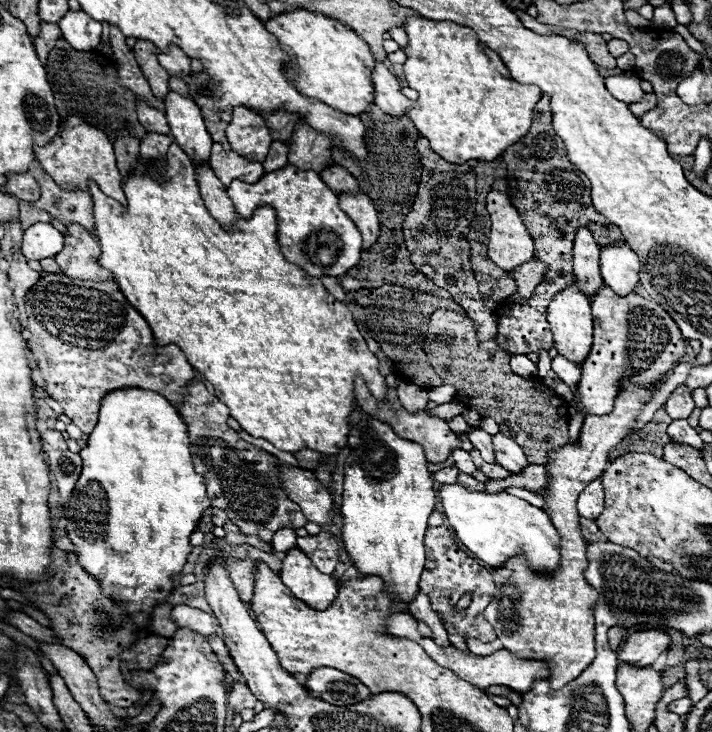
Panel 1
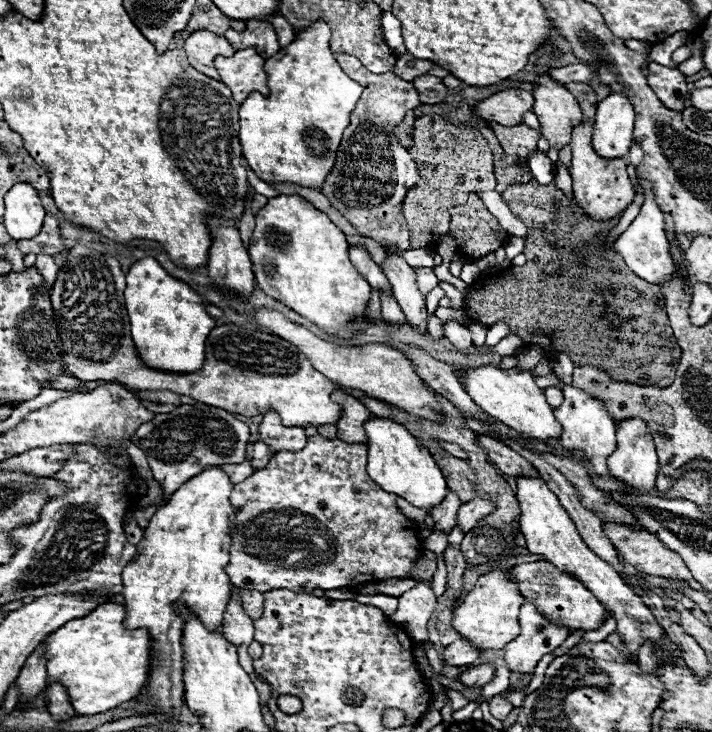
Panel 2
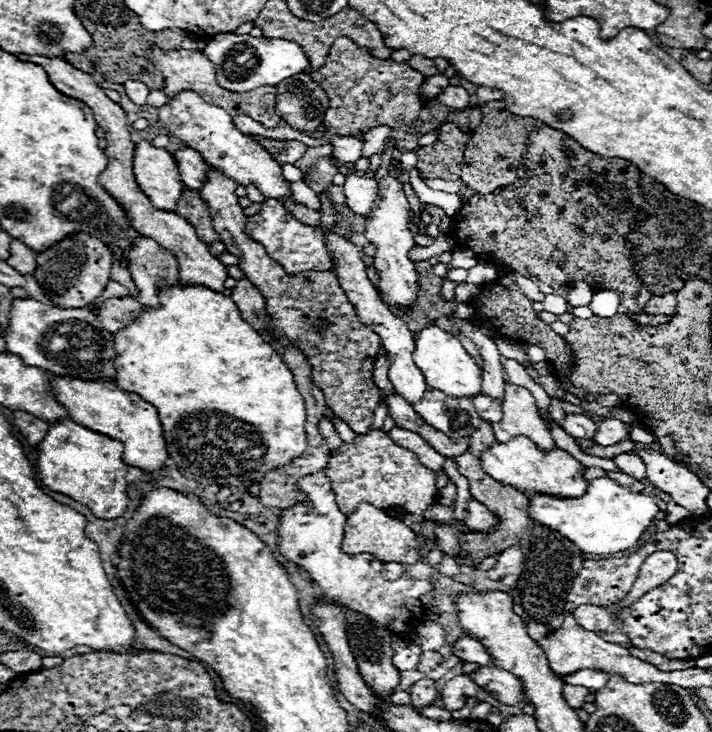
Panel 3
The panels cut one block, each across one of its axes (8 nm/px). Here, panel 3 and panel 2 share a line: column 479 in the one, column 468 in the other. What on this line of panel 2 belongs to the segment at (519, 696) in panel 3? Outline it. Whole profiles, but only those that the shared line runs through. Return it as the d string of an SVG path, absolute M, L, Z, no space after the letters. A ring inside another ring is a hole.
M486 662L486 664L478 664L474 668L468 668L464 670L458 680L466 686L472 686L472 688L480 688L484 684L488 684L492 678L494 678L494 664L492 662Z

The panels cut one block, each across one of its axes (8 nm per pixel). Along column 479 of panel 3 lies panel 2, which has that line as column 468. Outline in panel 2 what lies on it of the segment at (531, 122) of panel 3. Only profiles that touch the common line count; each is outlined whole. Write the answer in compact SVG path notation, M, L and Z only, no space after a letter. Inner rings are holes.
M430 114L416 120L414 128L414 146L408 148L412 158L418 162L422 180L406 194L404 200L404 218L410 228L410 248L426 248L438 242L450 226L450 208L466 204L470 192L484 192L494 188L492 172L492 152L486 144L486 138L470 128L458 128L446 118Z

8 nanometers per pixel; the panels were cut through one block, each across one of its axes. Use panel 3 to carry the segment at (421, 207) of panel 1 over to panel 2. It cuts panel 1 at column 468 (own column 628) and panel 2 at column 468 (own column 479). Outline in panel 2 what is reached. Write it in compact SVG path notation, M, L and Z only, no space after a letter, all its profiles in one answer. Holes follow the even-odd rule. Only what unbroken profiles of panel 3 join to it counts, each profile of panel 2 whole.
M470 194L468 202L452 208L450 214L450 234L456 238L458 254L466 260L480 260L506 244L508 232L504 232L500 222L484 208L478 194Z

